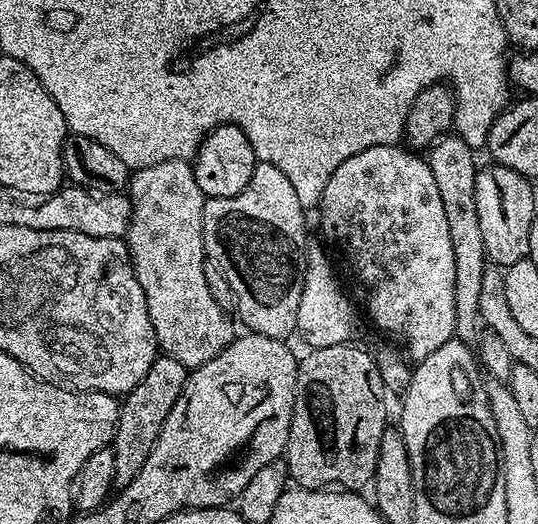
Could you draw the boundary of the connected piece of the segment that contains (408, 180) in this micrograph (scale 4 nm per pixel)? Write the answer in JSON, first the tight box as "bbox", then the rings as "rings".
{"bbox":[319,144,455,363],"rings":[[[397,144],[376,146],[343,160],[323,188],[319,213],[324,241],[349,261],[354,276],[369,289],[370,320],[383,333],[394,334],[405,345],[408,357],[419,363],[455,337],[455,253],[442,197],[428,161],[401,148]]]}

